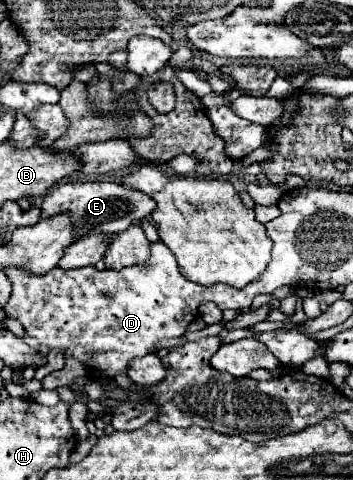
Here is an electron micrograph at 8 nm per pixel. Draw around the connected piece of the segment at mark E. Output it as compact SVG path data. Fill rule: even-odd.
M67 182L53 188L43 198L41 218L55 216L57 212L69 210L73 212L73 224L81 228L81 236L87 236L93 232L123 232L131 226L131 222L139 222L145 216L151 216L155 208L157 204L153 198L117 182L75 182L75 184Z

